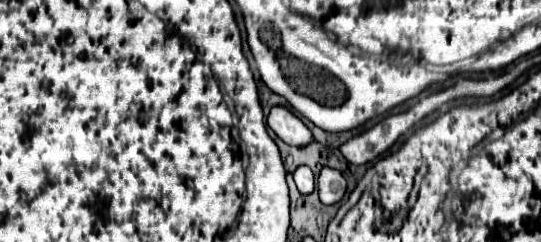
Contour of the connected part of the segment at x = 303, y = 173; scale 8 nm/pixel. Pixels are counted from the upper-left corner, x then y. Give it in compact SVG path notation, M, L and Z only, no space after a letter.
M299 165L293 173L295 177L295 183L297 183L297 189L301 193L311 193L315 189L315 177L313 177L313 171L307 167L307 165Z

